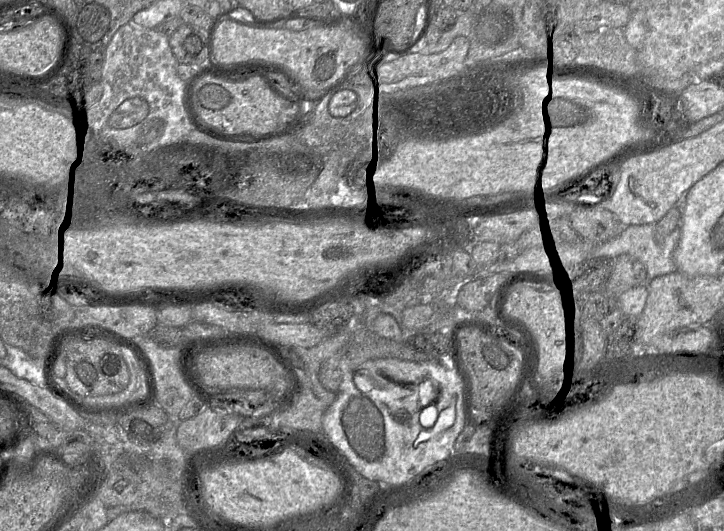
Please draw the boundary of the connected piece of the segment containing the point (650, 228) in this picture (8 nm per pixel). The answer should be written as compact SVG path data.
M654 224L629 225L617 237L598 244L593 251L593 259L617 258L628 254L641 261L647 270L648 280L676 271L674 250L680 239L680 229L675 229L663 241L656 241L656 227Z

